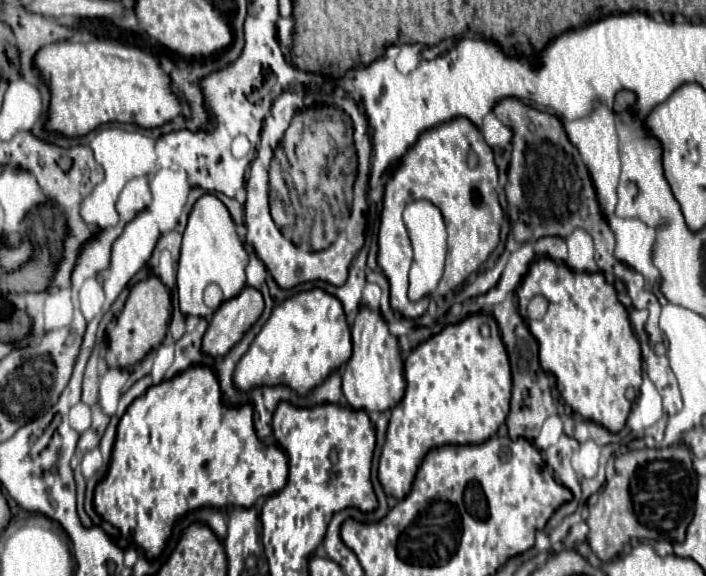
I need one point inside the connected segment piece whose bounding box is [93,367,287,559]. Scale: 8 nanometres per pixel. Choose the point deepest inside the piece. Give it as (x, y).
(179, 447)

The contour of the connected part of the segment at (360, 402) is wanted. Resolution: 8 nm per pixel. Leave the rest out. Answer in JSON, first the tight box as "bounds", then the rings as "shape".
{"bounds":[343,307,405,413],"shape":[[[361,307],[357,319],[351,327],[351,343],[353,355],[345,365],[343,377],[343,395],[351,409],[361,409],[365,413],[371,411],[389,411],[393,409],[405,395],[405,379],[403,365],[399,355],[399,343],[389,333],[387,323],[383,321],[379,311],[371,311],[369,307]]]}

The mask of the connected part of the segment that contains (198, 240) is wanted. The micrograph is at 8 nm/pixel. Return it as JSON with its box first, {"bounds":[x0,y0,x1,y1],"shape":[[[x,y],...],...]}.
{"bounds":[177,195,247,319],"shape":[[[203,195],[197,199],[189,213],[189,223],[183,233],[179,267],[177,267],[177,297],[179,309],[185,317],[203,317],[211,319],[211,309],[203,305],[203,289],[209,283],[217,283],[223,289],[225,299],[237,297],[245,287],[245,267],[247,253],[237,239],[235,223],[227,207],[215,195]]]}

